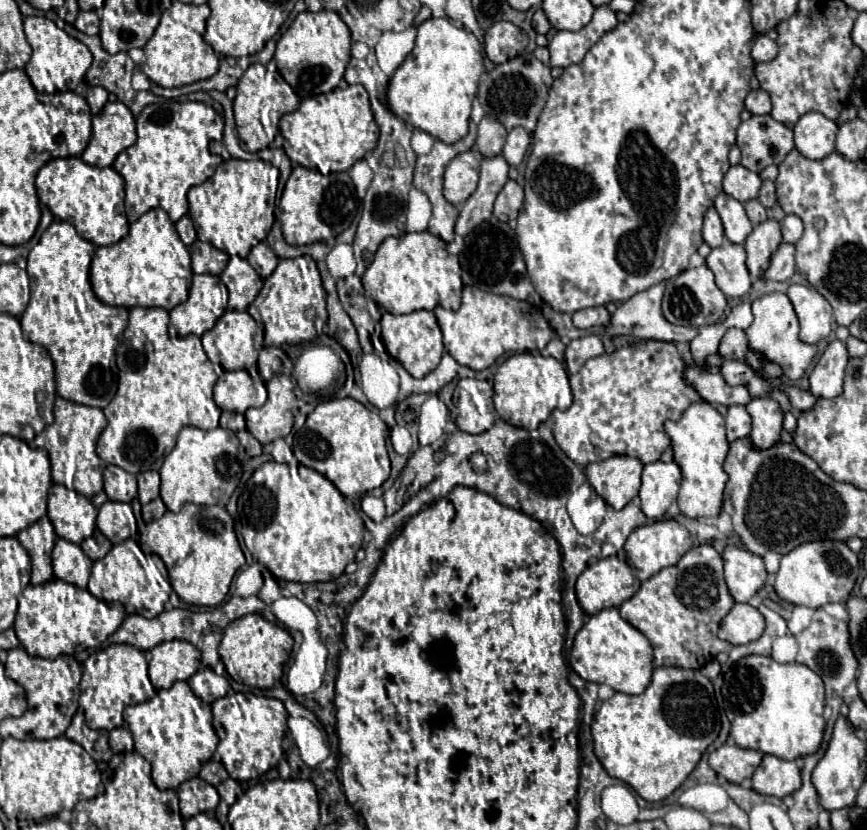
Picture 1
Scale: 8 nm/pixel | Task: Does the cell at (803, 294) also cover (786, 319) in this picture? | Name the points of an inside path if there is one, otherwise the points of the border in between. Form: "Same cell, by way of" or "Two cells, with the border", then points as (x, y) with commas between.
Two cells, with the border (785, 290), (787, 297), (791, 300), (792, 306), (795, 308), (795, 313), (797, 314), (800, 323), (799, 337), (805, 343), (818, 344)

